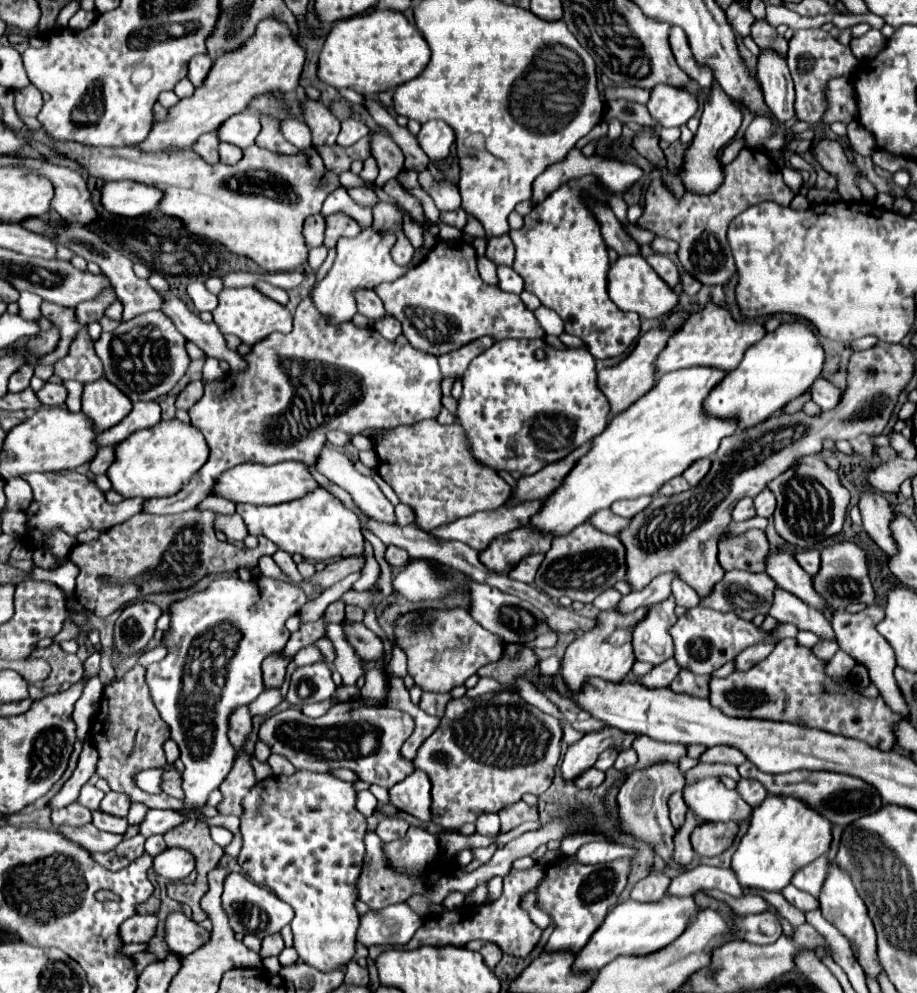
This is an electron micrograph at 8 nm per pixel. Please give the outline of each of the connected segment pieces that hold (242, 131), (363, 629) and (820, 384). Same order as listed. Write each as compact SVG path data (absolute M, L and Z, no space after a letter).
M240 112L232 118L228 118L222 128L218 130L218 136L222 142L234 144L238 148L248 148L256 142L256 136L260 134L260 120L254 112Z
M344 620L342 628L346 632L346 640L352 644L354 652L360 658L374 660L374 658L382 656L382 640L364 622Z
M818 378L814 380L814 384L810 386L810 396L812 400L822 408L822 410L828 410L828 408L834 408L840 400L840 390L830 384L828 380L824 378Z

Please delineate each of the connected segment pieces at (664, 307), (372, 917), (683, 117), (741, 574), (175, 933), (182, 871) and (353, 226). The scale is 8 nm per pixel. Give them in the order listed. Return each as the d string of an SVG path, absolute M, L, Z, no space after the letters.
M620 256L608 272L608 294L610 300L628 312L636 312L640 318L658 318L670 314L678 302L680 302L680 292L676 288L668 288L664 280L654 272L652 266L642 256Z
M392 904L384 910L370 910L360 916L358 942L364 946L404 946L422 926L422 916L414 914L406 904Z
M658 84L650 94L648 110L660 122L660 126L682 126L698 112L698 98L684 88Z
M730 570L716 584L716 588L712 588L712 594L702 598L700 604L752 620L756 614L768 614L774 588L776 584L768 574Z
M174 912L168 916L166 942L168 942L170 950L180 952L182 956L188 956L188 954L196 952L200 946L204 946L208 942L210 934L212 932L204 930L200 924L186 918L182 912Z
M166 848L154 856L154 870L168 880L182 880L194 870L194 856L184 848Z
M336 212L326 216L326 238L324 244L328 248L334 248L336 242L342 236L352 236L352 234L360 234L360 224L356 224L356 220L352 220L350 216L346 216L344 212Z

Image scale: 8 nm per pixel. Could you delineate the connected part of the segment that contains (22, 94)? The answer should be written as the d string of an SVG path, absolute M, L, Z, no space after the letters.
M28 84L16 90L14 94L16 94L16 112L24 116L38 116L42 108L42 94L34 84Z

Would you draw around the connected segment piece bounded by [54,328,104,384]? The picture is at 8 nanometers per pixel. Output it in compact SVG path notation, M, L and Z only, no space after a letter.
M88 328L80 330L80 336L72 340L70 350L64 358L54 364L54 374L62 380L78 380L84 384L104 378L100 358L94 352L94 340L86 334Z

